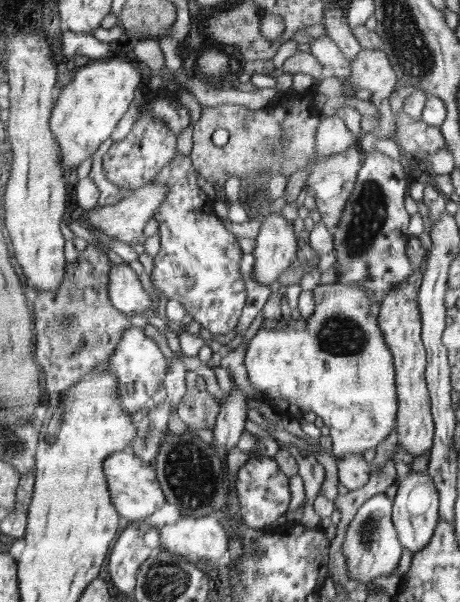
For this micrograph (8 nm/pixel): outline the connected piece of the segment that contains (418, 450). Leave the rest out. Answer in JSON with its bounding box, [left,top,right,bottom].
[378,237,434,459]

